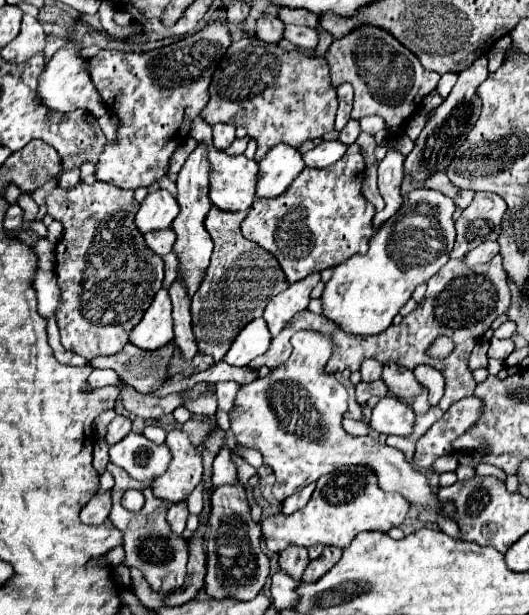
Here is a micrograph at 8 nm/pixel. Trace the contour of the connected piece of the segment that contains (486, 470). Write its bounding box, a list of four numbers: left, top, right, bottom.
[476,463,506,479]

